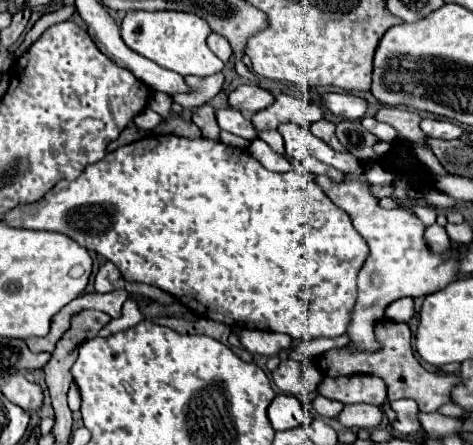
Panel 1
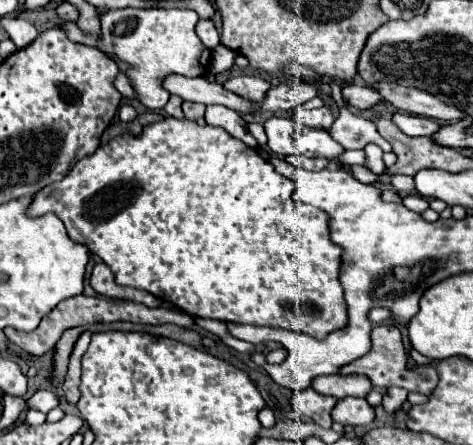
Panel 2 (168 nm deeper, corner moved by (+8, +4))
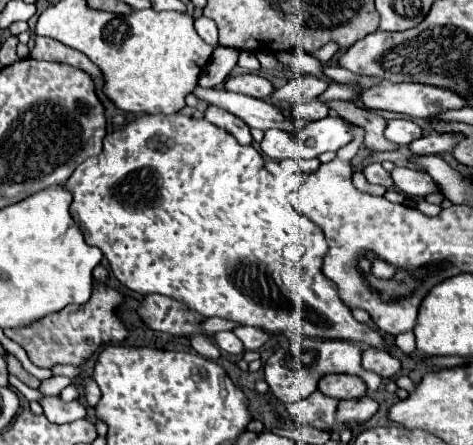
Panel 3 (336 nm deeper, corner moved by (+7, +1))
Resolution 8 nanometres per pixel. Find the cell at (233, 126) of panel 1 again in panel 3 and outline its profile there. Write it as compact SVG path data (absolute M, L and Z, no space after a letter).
M209 105L207 111L205 111L205 119L211 121L213 125L217 125L217 127L229 131L241 145L251 145L253 143L253 137L249 133L249 127L245 125L245 121L241 121L239 117L227 113L225 109Z

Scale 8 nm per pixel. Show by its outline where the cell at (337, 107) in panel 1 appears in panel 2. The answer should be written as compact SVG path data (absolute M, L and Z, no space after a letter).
M348 84L348 86L342 88L342 96L350 106L354 106L358 110L368 110L368 108L384 102L384 98L376 90L372 90L370 86Z

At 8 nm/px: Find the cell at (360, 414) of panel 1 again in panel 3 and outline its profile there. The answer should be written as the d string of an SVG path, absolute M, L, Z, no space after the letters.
M361 397L361 399L347 399L339 401L337 407L337 425L351 425L351 423L365 423L377 413L377 403L371 397Z

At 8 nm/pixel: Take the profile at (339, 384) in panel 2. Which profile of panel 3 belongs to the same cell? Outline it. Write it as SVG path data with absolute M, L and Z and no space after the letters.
M325 375L317 387L333 399L359 399L367 393L367 385L357 375Z

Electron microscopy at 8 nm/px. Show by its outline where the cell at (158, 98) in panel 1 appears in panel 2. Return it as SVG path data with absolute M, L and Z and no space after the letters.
M120 72L120 74L116 74L114 86L116 86L116 90L118 90L122 96L126 96L126 98L134 98L134 88L132 88L130 80L128 80L122 72Z

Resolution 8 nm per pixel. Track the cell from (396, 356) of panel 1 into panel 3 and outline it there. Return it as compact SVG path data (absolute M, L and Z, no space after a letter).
M369 347L369 349L363 351L361 365L363 365L363 369L373 371L373 373L381 375L383 379L393 377L401 369L401 361L397 357L393 357L385 349L373 349L373 347Z

